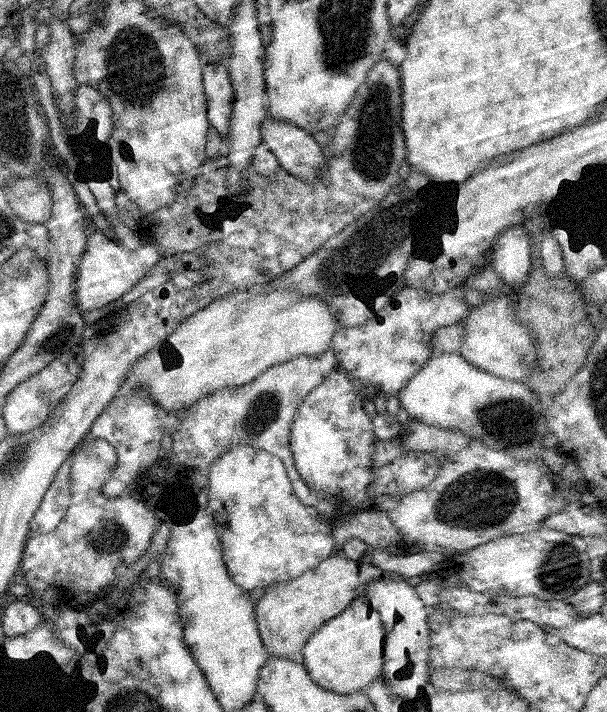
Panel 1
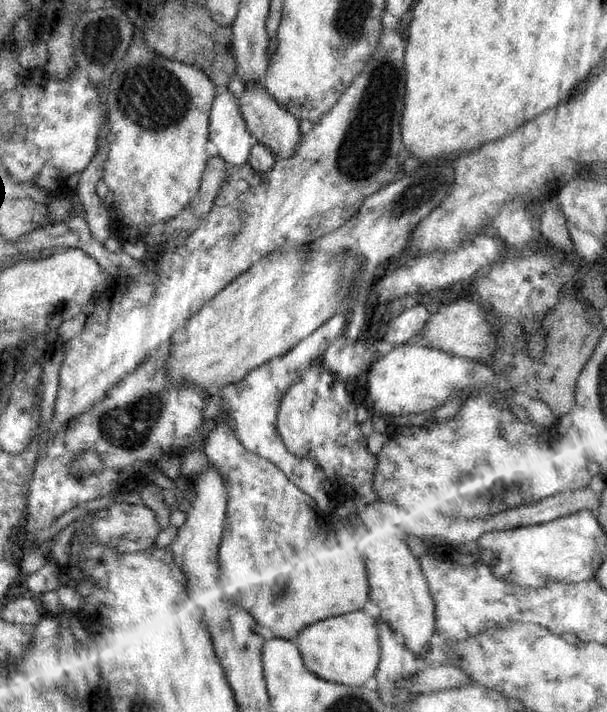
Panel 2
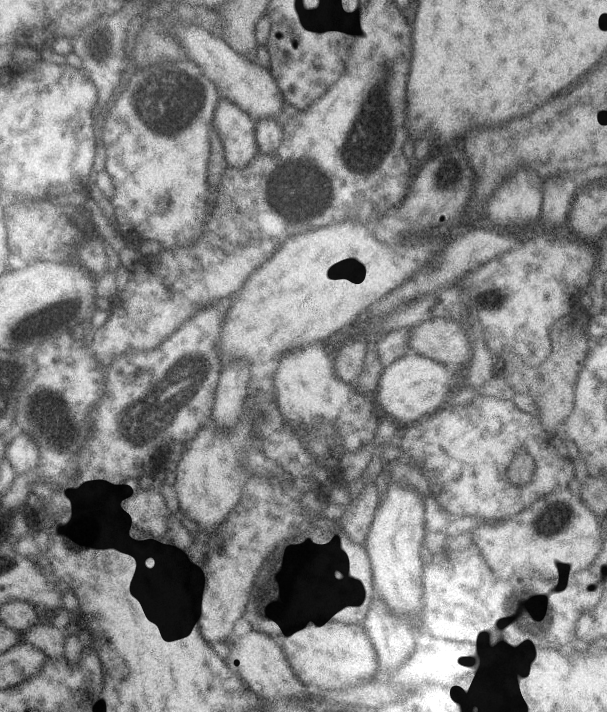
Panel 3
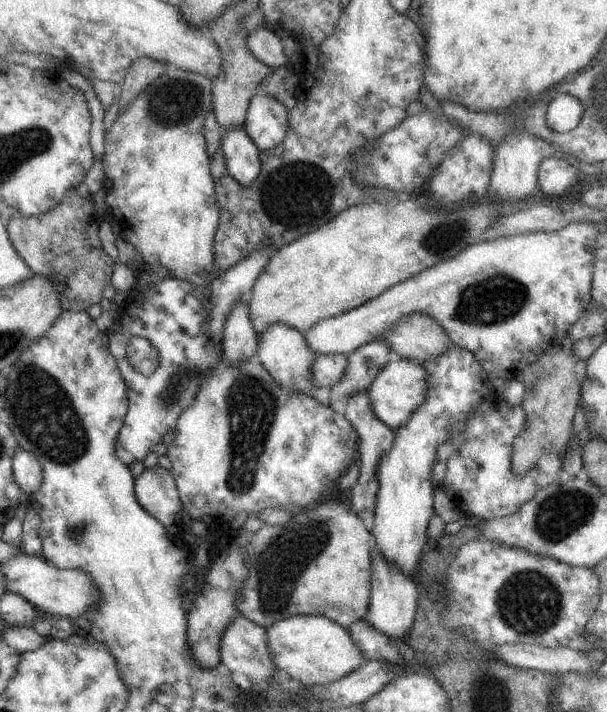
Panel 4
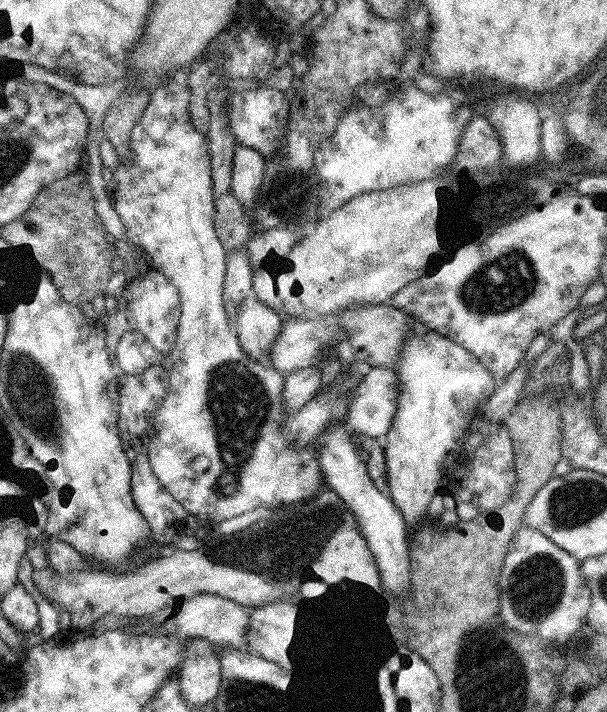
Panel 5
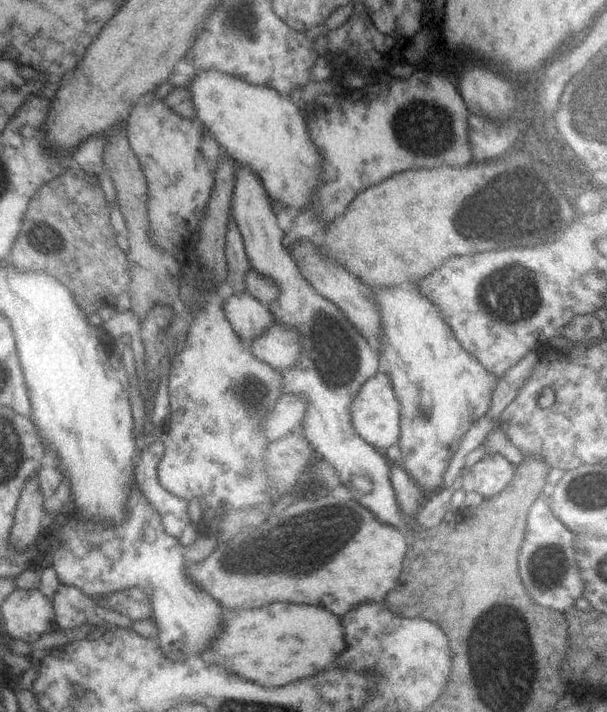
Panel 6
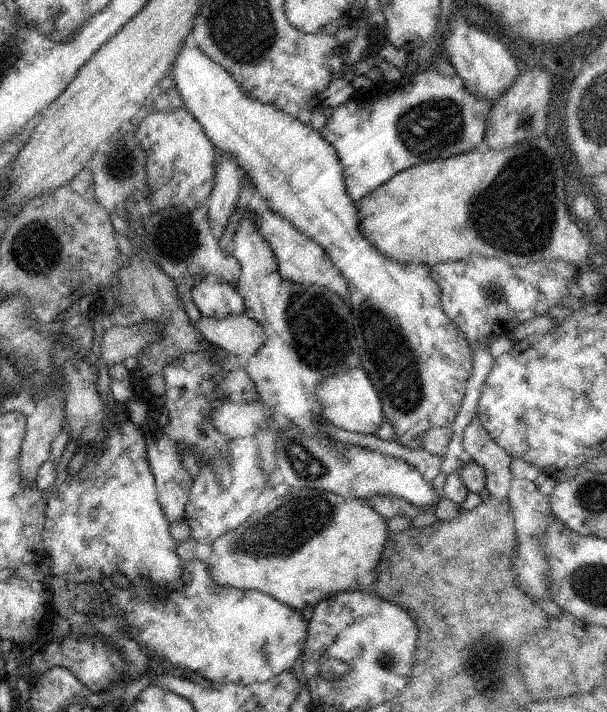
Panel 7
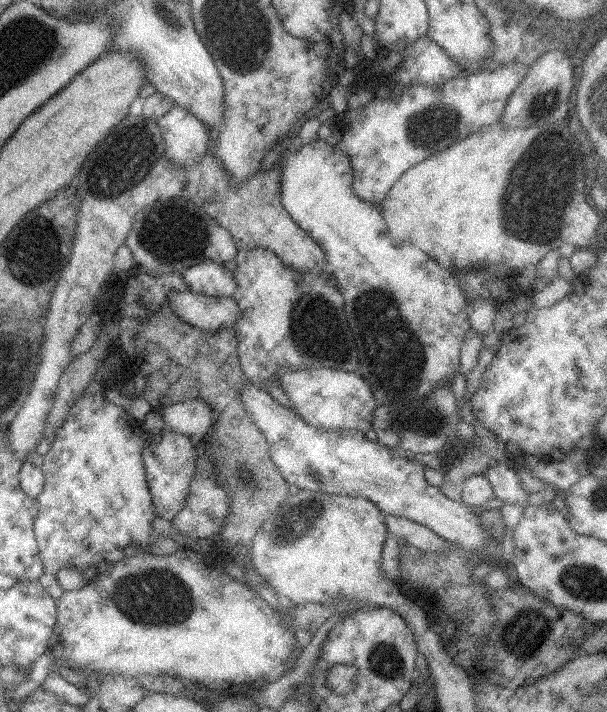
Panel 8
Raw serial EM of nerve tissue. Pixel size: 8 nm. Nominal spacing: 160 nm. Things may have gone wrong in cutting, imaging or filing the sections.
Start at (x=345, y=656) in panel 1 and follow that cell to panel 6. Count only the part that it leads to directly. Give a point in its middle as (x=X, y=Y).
(x=279, y=644)

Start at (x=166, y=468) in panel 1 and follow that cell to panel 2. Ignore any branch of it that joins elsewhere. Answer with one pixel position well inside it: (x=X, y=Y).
(x=251, y=409)

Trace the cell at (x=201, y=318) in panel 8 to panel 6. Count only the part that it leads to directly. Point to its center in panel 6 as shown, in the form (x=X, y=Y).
(x=279, y=347)

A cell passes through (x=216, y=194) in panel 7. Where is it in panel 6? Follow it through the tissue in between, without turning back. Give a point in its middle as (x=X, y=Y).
(x=237, y=264)

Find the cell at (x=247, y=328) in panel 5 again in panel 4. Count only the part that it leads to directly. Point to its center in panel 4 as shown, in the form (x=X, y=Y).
(x=281, y=350)

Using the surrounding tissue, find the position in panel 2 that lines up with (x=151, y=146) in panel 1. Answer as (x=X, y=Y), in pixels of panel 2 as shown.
(x=150, y=155)

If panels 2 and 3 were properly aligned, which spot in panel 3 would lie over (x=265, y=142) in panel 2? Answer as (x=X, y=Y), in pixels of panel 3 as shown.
(x=270, y=133)

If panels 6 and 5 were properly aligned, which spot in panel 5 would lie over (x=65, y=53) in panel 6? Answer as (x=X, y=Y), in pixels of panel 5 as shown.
(x=87, y=54)

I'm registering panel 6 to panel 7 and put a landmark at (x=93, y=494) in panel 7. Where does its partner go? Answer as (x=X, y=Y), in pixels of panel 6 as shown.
(x=95, y=503)

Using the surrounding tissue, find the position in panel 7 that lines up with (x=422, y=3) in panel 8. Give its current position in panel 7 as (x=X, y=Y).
(x=428, y=5)

